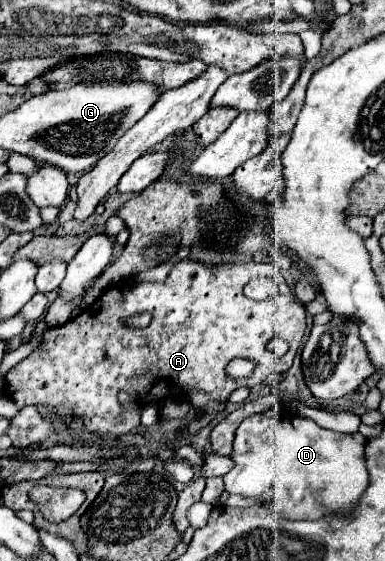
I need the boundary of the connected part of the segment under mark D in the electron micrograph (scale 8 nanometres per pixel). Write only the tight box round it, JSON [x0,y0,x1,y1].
[224,413,368,519]

